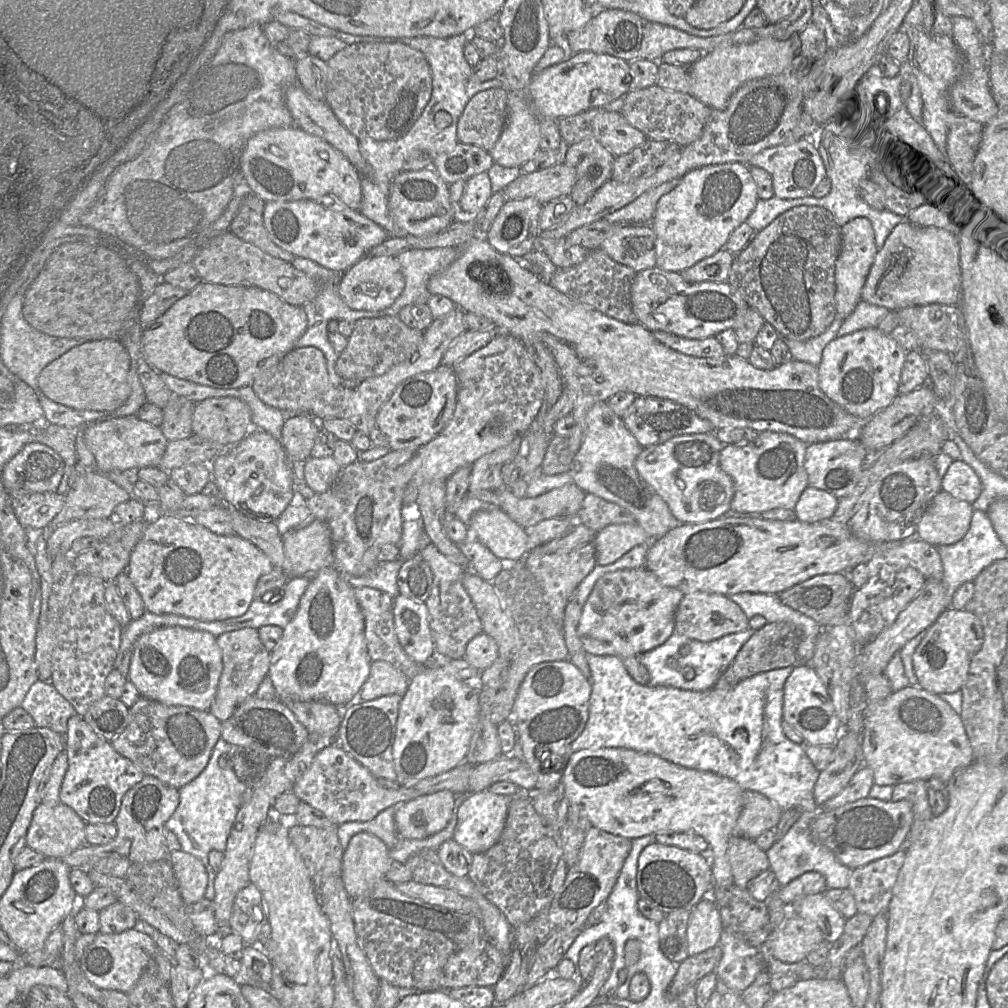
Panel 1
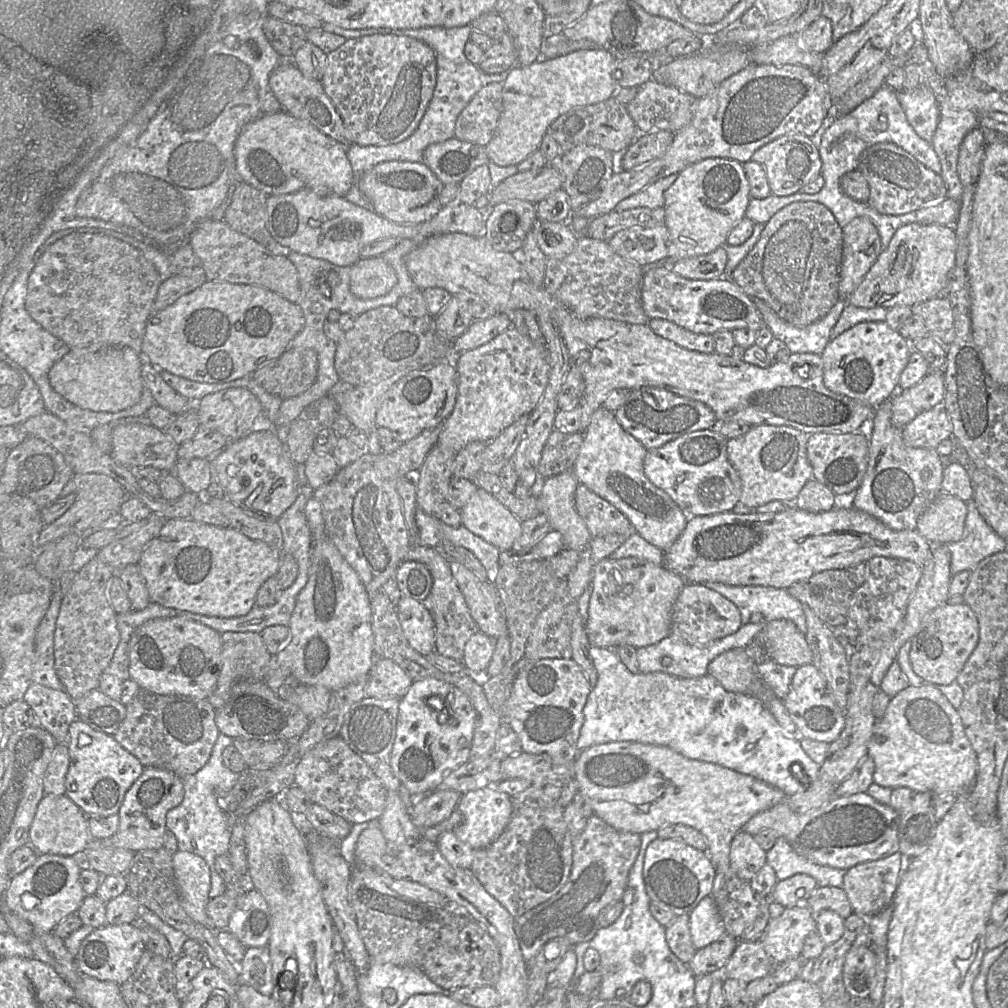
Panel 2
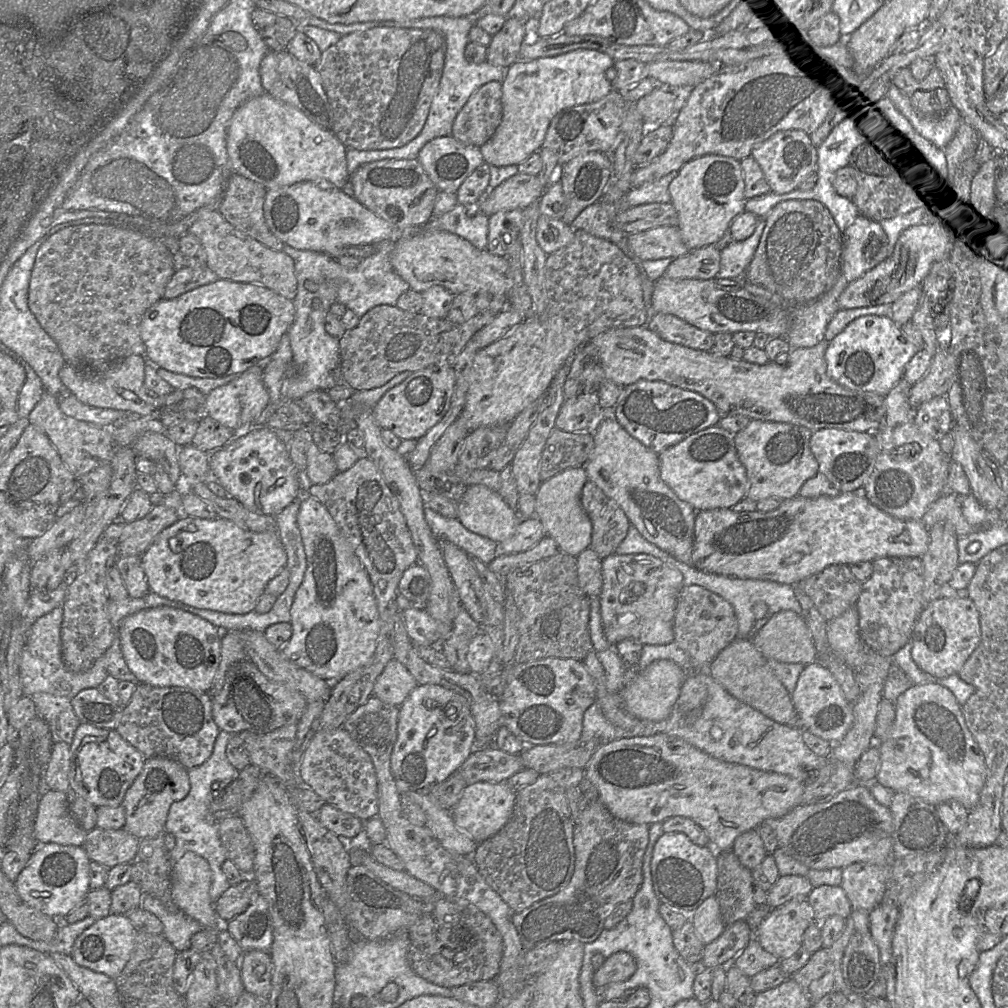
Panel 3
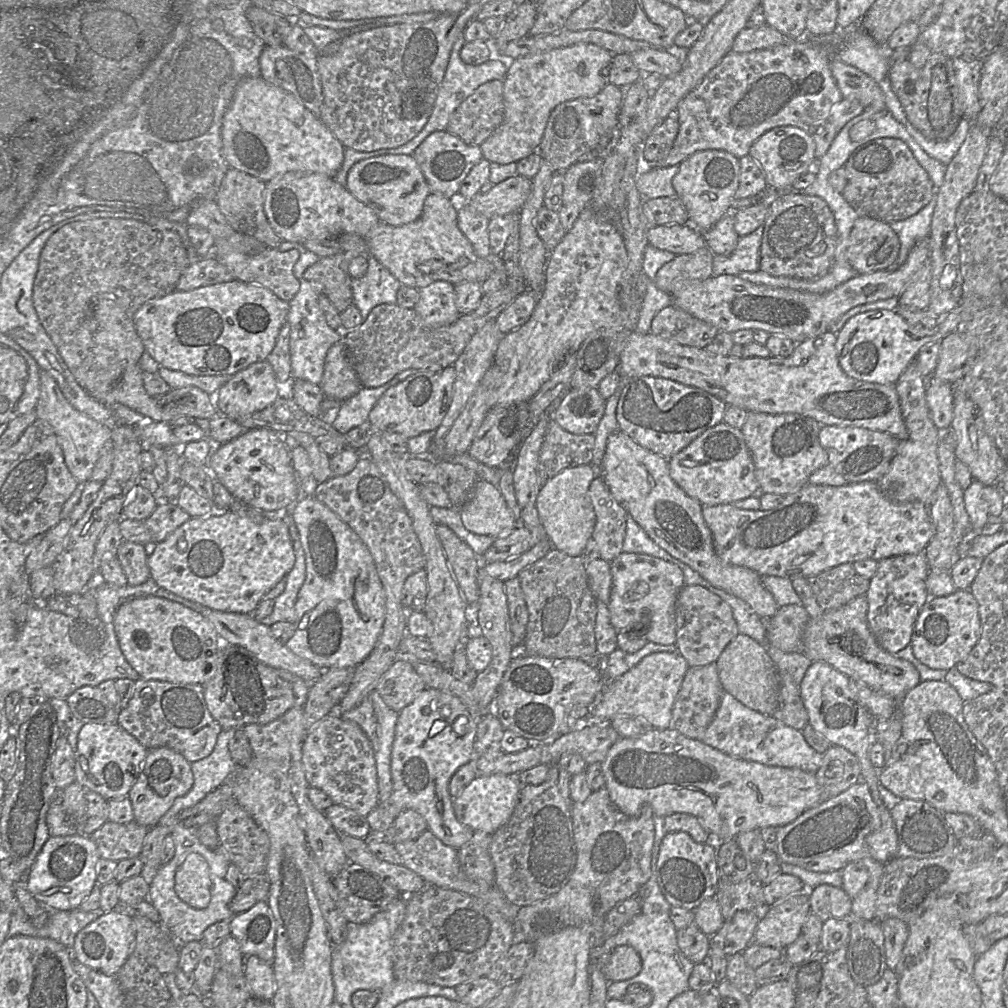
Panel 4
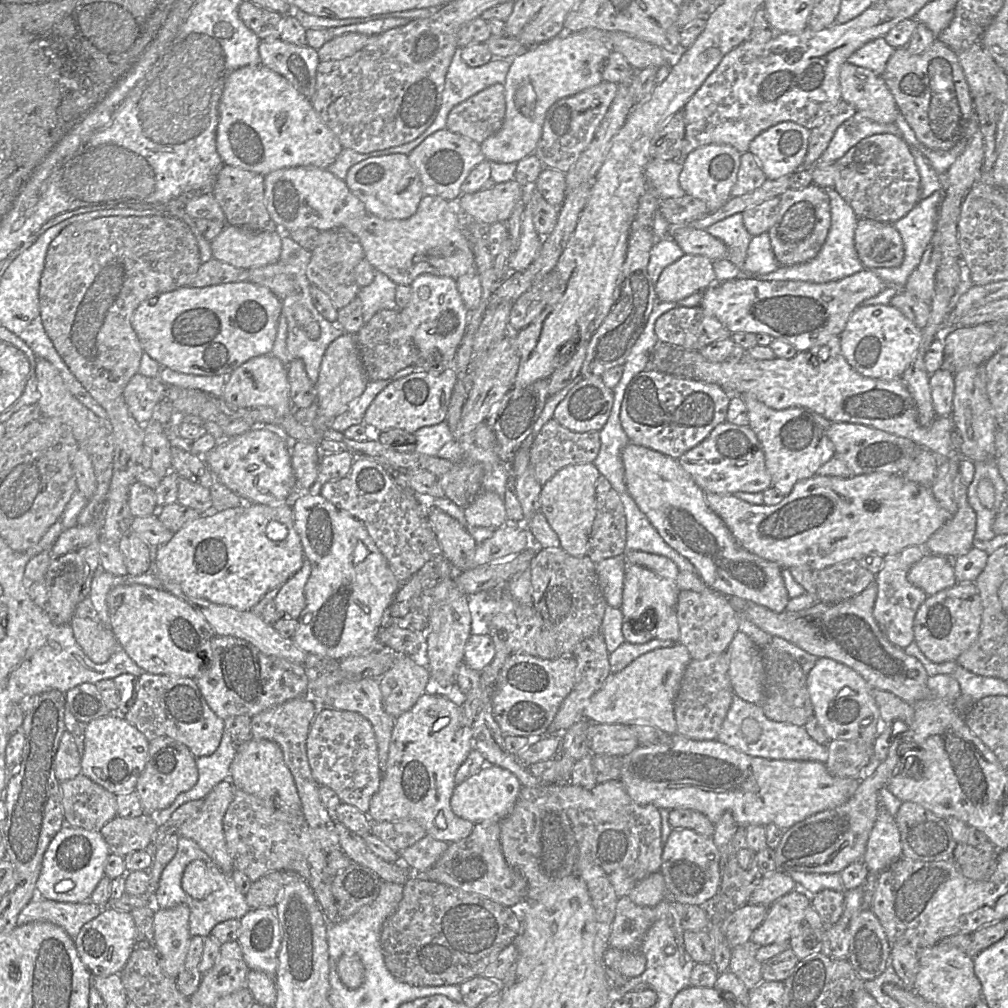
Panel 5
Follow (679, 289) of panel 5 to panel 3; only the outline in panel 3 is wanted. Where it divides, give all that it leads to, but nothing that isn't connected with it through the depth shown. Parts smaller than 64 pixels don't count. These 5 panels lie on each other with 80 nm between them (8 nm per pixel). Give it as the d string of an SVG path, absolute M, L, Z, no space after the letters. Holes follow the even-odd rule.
M705 246L674 258L664 274L670 279L714 278L720 268L720 250L715 246Z

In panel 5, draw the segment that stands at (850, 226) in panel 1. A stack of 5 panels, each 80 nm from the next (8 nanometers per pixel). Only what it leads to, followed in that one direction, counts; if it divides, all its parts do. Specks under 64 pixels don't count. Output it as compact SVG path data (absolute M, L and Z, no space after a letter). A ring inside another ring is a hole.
M858 218L854 244L865 269L898 267L903 262L903 241L891 223Z

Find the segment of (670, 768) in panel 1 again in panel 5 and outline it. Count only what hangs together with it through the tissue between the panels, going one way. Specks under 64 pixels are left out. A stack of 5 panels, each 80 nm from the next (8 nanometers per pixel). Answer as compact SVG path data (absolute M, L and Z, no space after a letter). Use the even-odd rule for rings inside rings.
M678 733L671 735L667 741L660 744L637 746L631 753L622 756L621 774L619 781L634 802L641 805L652 804L657 808L674 808L693 809L703 813L713 824L715 824L723 813L730 812L738 826L746 827L747 825L775 824L782 830L786 830L794 824L806 819L807 817L818 812L835 808L848 801L860 784L860 779L840 778L832 776L826 769L825 763L818 761L801 761L801 760L775 760L762 757L748 756L736 749L719 742L717 740L693 740Z

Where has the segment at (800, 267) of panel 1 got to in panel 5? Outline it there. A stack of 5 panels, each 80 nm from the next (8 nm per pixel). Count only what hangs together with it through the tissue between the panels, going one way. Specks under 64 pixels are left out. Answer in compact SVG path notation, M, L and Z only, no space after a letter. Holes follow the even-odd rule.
M814 183L801 189L788 188L780 196L779 209L768 230L773 254L781 266L805 263L822 248L831 224L829 197Z

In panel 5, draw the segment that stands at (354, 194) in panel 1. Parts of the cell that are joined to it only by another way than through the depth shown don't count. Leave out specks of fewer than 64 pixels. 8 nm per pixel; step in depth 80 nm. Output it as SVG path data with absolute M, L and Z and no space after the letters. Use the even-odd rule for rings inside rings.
M262 64L242 67L227 74L219 103L216 145L224 165L263 176L279 169L294 167L327 169L343 150L339 139L321 120L311 101L287 79Z

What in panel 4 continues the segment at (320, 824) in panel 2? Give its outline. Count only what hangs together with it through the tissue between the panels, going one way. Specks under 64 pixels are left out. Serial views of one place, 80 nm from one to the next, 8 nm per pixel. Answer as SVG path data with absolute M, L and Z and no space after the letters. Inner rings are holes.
M332 804L324 811L332 826L340 833L356 838L366 838L371 832L366 817L339 804Z

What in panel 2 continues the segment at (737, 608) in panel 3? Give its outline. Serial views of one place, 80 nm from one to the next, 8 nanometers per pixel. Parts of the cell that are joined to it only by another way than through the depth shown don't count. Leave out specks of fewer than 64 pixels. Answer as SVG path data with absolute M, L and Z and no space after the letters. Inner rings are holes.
M720 582L704 583L707 588L720 593L738 608L742 624L750 622L751 615L759 612L768 623L777 619L792 621L803 634L807 632L802 604L787 589L765 586L730 586Z

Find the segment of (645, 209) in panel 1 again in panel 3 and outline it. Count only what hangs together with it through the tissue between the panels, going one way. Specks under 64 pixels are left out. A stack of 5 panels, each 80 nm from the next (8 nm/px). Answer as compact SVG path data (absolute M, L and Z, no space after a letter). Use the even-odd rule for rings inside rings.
M673 171L658 180L632 188L624 197L625 205L634 207L640 204L671 202L668 187L671 181L677 176L677 173Z

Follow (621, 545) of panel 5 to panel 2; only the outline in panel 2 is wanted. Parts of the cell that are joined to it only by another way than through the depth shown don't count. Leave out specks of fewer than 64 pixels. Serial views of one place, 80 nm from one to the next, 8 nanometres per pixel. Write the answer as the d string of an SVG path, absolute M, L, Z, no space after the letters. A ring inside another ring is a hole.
M582 484L576 490L575 508L592 538L609 534L628 538L635 531L620 510Z

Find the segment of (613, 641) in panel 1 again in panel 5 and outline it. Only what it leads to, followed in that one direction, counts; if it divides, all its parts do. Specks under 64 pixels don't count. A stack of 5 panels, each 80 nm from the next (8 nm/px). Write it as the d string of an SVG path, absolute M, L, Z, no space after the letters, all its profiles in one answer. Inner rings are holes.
M628 551L624 554L624 585L621 612L625 621L641 621L642 616L651 610L655 618L655 637L659 640L671 640L679 643L679 625L677 620L677 600L680 590L676 580L680 569L670 559L641 551Z

